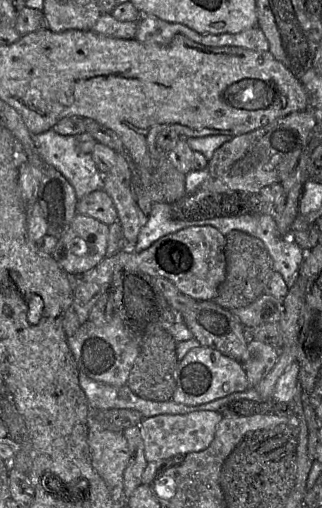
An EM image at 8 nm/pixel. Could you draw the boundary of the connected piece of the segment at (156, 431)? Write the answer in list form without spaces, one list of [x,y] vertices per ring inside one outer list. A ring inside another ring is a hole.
[[[196,411],[180,415],[157,415],[140,424],[145,458],[148,462],[205,450],[212,443],[223,416],[219,411]]]

